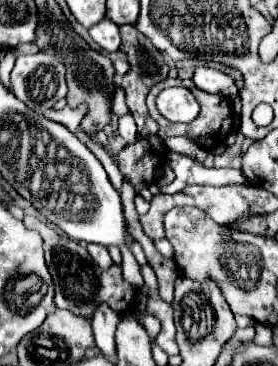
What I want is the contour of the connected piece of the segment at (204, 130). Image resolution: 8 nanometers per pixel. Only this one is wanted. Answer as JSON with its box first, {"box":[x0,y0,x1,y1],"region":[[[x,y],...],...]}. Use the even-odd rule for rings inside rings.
{"box":[147,77,233,149],"region":[[[169,77],[169,79],[157,83],[157,85],[149,91],[149,95],[147,95],[147,107],[149,107],[151,117],[157,121],[157,125],[159,125],[159,137],[163,137],[163,139],[167,139],[167,137],[177,137],[177,135],[185,135],[185,137],[197,141],[199,145],[213,149],[213,147],[225,143],[225,139],[227,139],[227,135],[231,133],[231,127],[233,127],[231,101],[229,101],[227,97],[219,97],[219,95],[211,95],[211,93],[203,93],[201,89],[195,87],[193,81],[183,81],[183,79],[171,79],[171,77]],[[173,85],[183,85],[183,87],[187,87],[187,89],[195,95],[197,103],[201,105],[201,111],[199,111],[197,119],[193,119],[191,123],[171,123],[171,121],[167,121],[167,119],[157,111],[157,107],[155,107],[155,97],[157,97],[157,93],[159,93],[161,89],[165,89],[165,87],[173,87]]]}

